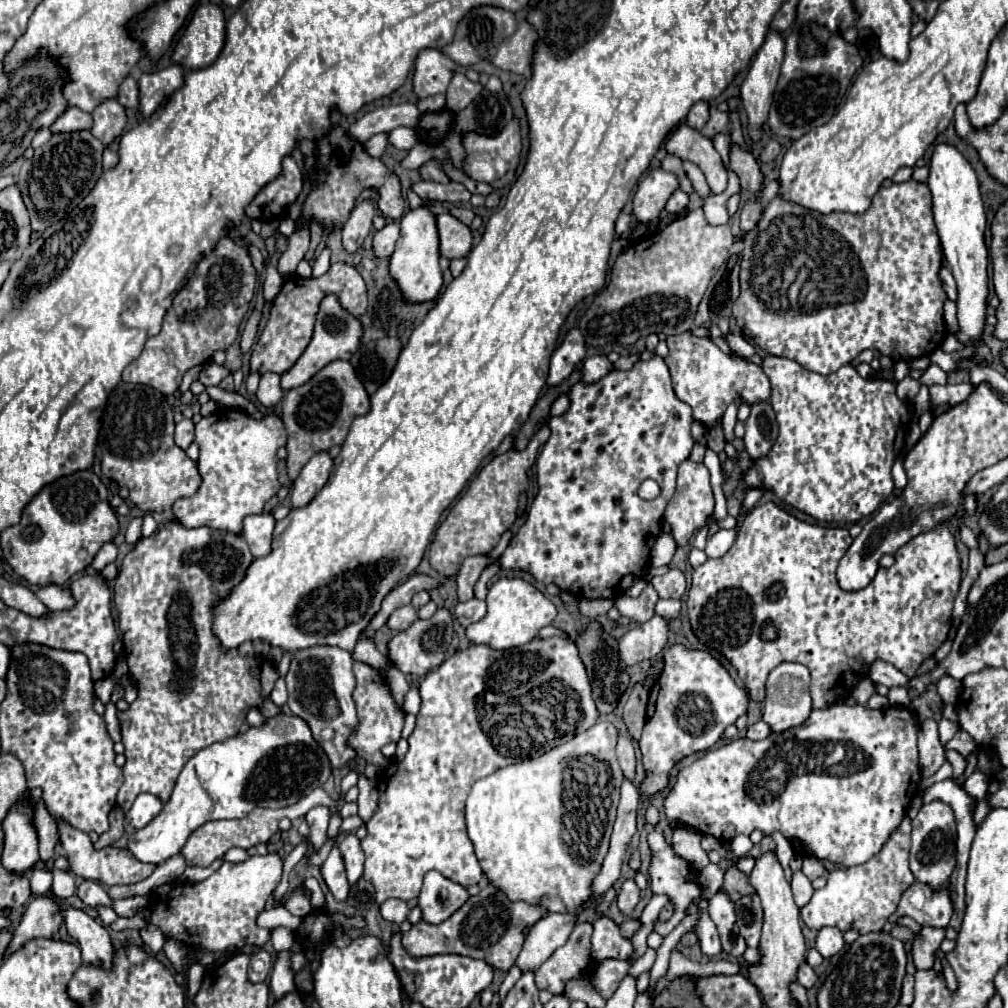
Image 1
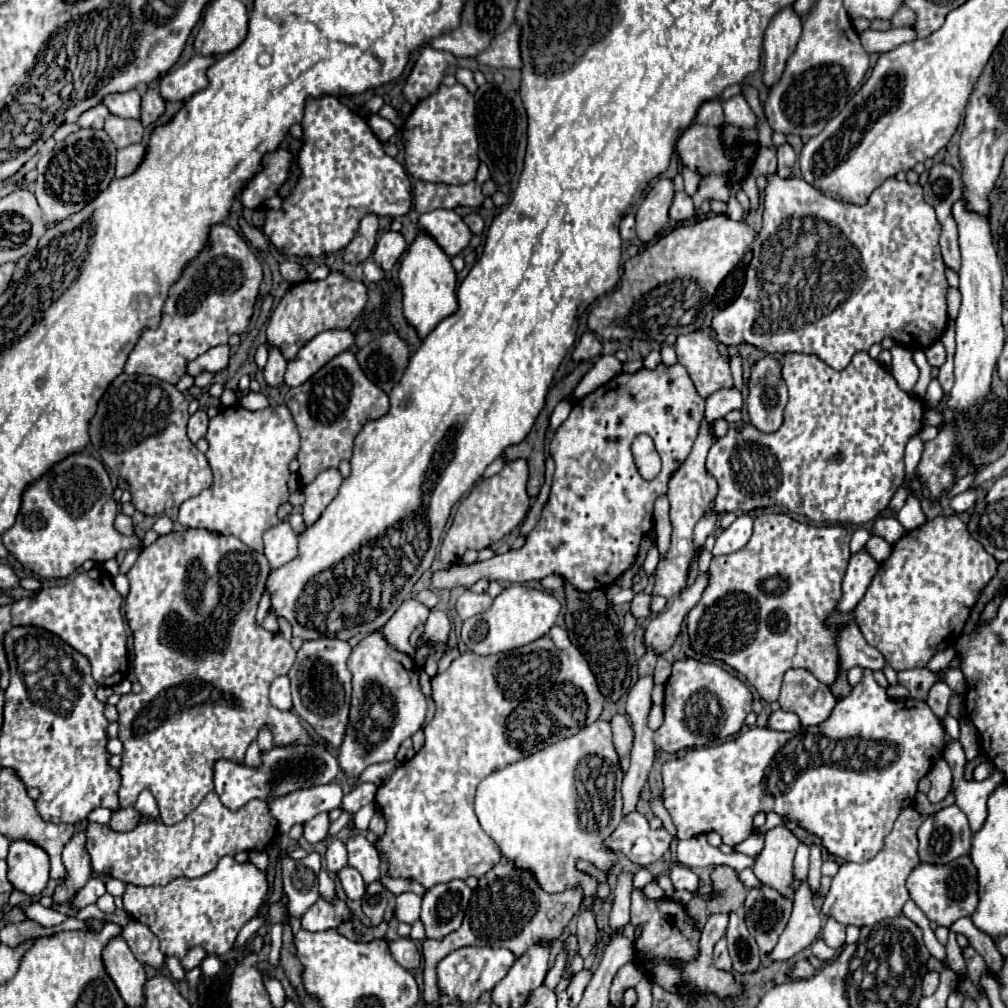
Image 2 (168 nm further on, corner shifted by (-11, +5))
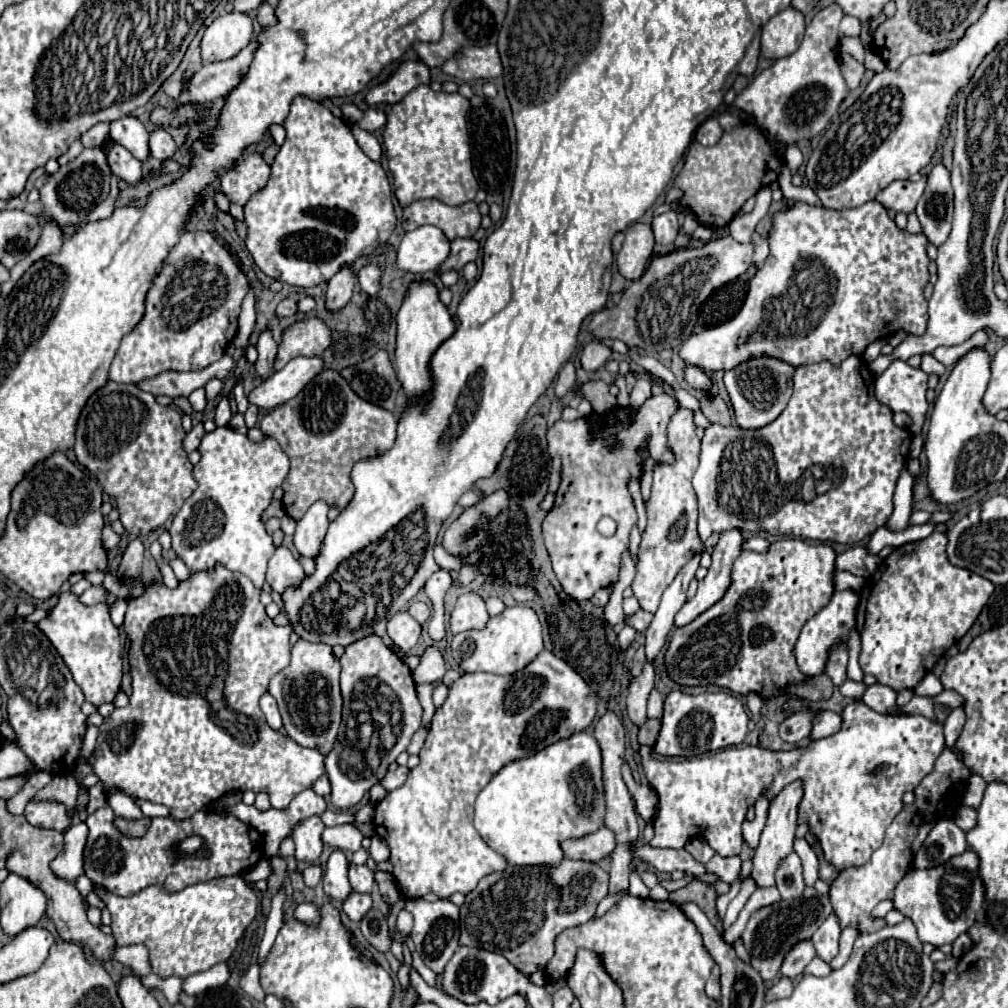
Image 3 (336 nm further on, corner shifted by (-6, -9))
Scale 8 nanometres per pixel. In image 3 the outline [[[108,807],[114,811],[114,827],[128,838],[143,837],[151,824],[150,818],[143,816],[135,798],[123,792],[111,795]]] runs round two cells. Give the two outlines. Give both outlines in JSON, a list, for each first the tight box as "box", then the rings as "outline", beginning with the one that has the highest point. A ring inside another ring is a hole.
[{"box":[108,792,144,820],"outline":[[[114,792],[109,799],[108,807],[114,811],[114,818],[122,817],[122,819],[136,820],[144,817],[135,798],[123,794],[123,792]]]},{"box":[114,816,150,838],"outline":[[[145,816],[136,820],[122,819],[122,817],[114,818],[114,827],[128,838],[143,837],[147,833],[150,824],[150,818]]]}]

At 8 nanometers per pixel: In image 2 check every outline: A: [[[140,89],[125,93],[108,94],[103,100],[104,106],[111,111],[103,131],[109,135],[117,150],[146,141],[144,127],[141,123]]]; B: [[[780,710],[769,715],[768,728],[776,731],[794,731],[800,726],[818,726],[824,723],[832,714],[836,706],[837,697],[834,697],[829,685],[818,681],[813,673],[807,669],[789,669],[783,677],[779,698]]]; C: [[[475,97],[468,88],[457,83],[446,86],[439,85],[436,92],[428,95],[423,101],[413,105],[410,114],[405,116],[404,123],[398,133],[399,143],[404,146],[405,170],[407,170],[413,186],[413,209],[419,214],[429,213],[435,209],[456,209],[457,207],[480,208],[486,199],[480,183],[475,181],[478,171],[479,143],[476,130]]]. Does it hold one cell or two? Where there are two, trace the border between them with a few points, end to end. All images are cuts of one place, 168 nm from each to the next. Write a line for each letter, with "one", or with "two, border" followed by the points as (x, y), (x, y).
A: two, border (111, 114), (126, 118), (140, 120)
B: two, border (780, 708), (791, 710), (799, 718), (801, 725)
C: two, border (414, 181), (421, 179), (450, 184), (464, 184), (470, 180), (474, 181)

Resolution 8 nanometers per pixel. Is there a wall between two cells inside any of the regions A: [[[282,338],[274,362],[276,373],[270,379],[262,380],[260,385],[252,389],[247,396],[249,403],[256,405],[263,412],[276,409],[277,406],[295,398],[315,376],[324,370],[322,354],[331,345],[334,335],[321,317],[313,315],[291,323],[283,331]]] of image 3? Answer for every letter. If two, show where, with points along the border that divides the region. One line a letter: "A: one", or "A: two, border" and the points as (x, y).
A: two, border (321, 356), (295, 356), (276, 371)

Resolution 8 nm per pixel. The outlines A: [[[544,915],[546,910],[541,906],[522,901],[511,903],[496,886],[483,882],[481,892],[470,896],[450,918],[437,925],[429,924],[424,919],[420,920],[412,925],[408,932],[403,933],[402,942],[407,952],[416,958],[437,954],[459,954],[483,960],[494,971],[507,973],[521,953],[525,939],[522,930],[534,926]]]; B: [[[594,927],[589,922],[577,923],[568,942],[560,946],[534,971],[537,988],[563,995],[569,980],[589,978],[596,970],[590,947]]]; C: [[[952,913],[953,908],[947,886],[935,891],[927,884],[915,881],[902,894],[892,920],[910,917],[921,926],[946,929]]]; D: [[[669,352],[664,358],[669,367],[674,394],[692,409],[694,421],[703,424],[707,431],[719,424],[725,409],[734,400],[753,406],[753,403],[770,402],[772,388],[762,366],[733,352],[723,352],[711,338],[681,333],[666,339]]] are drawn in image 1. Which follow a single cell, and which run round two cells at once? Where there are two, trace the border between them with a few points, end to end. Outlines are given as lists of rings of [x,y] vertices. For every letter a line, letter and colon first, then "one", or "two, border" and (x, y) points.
A: one
B: one
C: one
D: one

